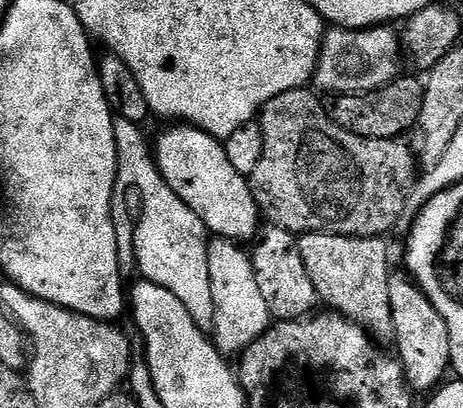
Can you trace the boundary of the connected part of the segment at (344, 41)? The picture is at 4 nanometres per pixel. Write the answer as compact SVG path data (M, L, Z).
M388 24L369 26L367 30L325 29L324 38L320 41L320 55L316 61L315 85L320 85L324 90L333 90L333 95L343 96L345 94L363 94L365 90L377 90L401 77L402 47L400 34L392 30L395 29Z

